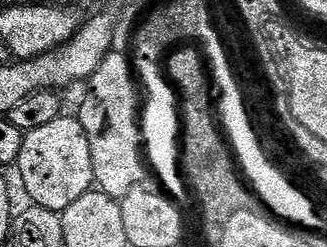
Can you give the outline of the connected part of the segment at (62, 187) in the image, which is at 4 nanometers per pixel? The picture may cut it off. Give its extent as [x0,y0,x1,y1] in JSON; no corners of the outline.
[17,114,95,214]

